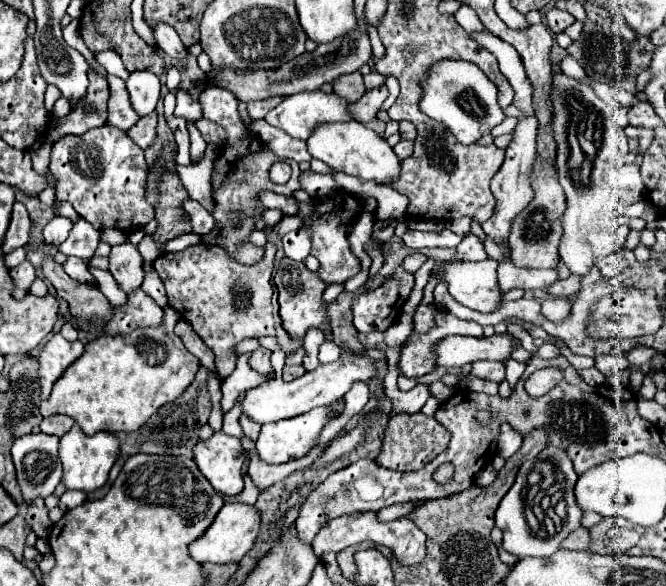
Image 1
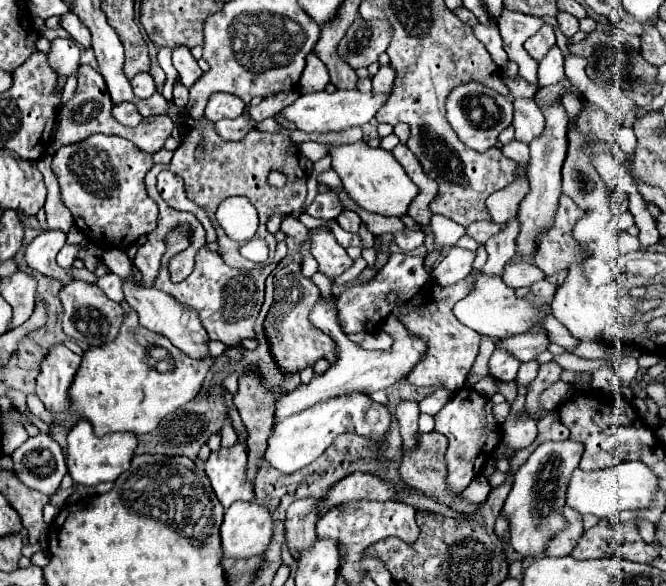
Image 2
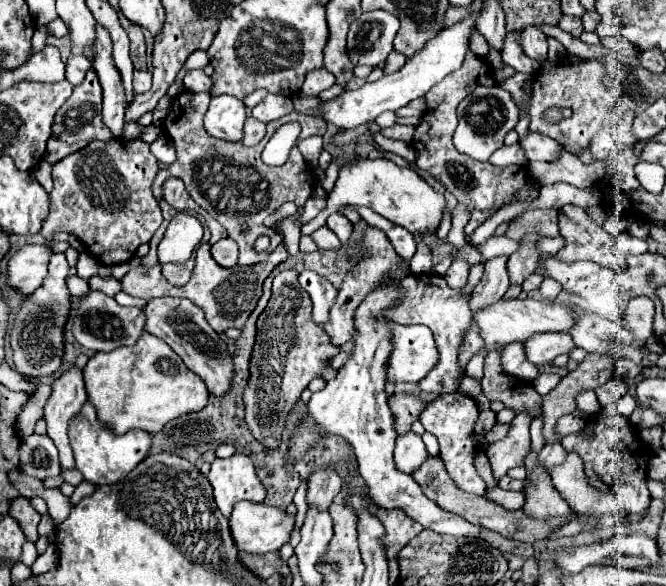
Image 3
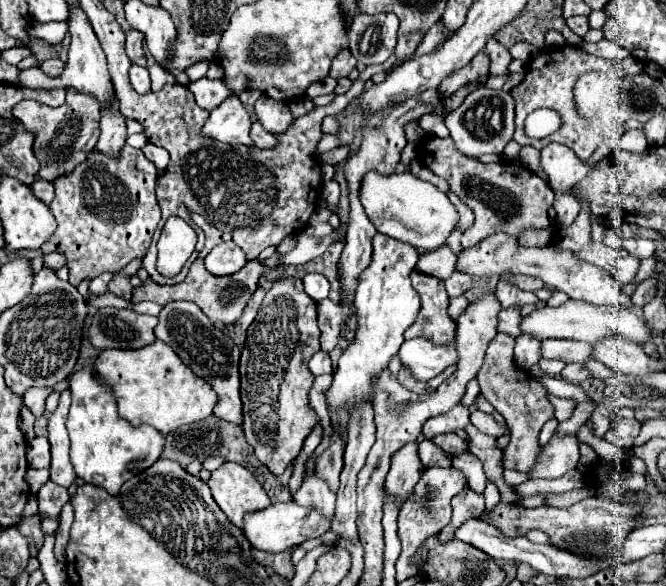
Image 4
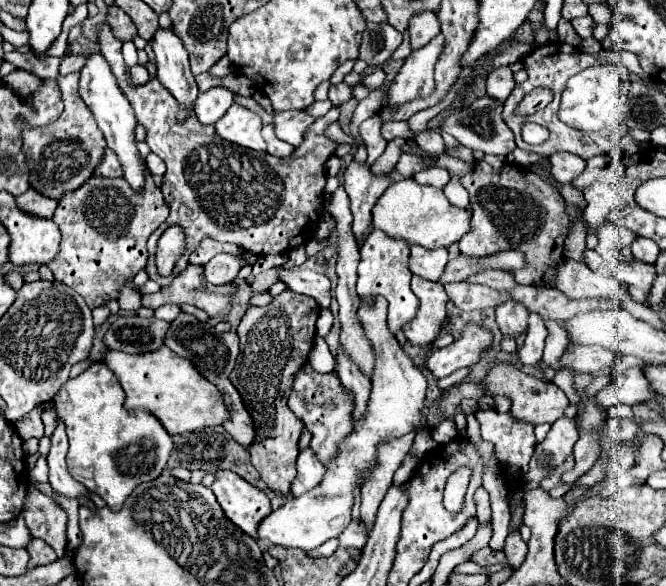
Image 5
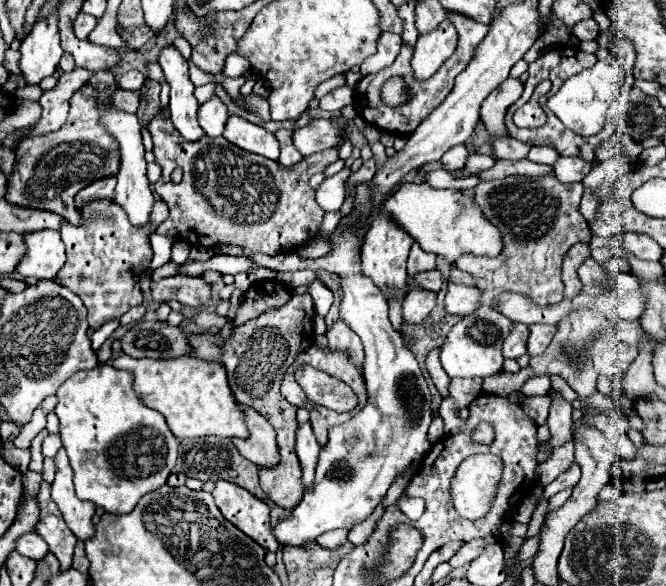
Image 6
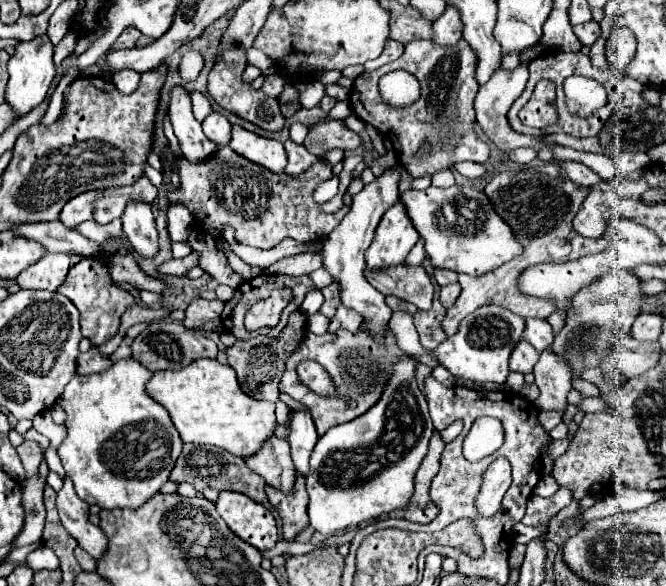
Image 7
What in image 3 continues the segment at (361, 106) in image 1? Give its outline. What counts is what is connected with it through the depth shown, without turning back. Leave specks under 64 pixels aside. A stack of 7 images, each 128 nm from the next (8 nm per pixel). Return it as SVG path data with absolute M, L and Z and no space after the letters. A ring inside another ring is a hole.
M392 52L390 56L388 56L388 60L386 60L386 68L384 68L384 72L386 74L390 74L390 72L396 72L396 70L400 70L402 66L404 66L404 62L406 62L408 58L404 56L404 54L400 54L400 52Z

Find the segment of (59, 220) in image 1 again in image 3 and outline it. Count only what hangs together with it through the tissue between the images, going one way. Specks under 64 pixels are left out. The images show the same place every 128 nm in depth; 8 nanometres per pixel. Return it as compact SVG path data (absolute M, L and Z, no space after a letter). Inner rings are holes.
M46 244L42 246L22 246L18 252L12 254L12 258L8 260L8 270L6 270L6 284L22 294L22 296L30 296L44 280L44 276L48 274L48 260L50 260L52 252L48 250ZM72 276L72 278L68 278L68 290L72 292L72 296L82 298L82 296L86 296L86 292L90 292L90 286L88 286L88 282L84 282L82 278Z

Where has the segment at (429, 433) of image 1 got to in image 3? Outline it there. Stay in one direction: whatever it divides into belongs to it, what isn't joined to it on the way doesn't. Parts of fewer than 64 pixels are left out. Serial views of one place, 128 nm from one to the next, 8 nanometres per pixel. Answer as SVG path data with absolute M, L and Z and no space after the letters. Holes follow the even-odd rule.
M428 458L422 468L418 468L412 478L420 484L422 492L434 500L436 504L440 504L444 510L450 510L454 514L460 514L462 518L466 518L468 522L472 524L478 524L478 526L484 526L488 530L494 530L498 534L502 534L504 538L512 538L512 540L520 540L520 542L528 542L528 544L534 544L536 540L544 540L554 528L562 526L564 522L568 520L536 520L532 516L528 516L526 512L522 510L506 510L502 508L500 504L488 500L488 498L480 498L476 494L468 494L468 492L462 492L456 484L452 484L448 472L444 470L444 464L440 458Z

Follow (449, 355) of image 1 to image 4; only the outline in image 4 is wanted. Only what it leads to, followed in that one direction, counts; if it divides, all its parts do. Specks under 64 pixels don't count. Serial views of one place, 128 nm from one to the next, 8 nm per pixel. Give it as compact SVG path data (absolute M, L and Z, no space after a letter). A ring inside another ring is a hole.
M544 340L542 342L542 358L554 358L562 362L580 362L594 358L592 346L588 342L574 340Z

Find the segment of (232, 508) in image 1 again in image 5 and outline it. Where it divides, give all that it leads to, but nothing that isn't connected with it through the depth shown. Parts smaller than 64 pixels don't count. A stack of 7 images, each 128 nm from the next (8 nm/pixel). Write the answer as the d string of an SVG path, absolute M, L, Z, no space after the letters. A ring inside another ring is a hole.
M378 296L374 302L360 300L358 322L364 328L364 336L368 336L368 342L372 344L376 354L368 412L364 412L364 420L360 420L360 424L354 426L352 434L340 442L340 448L332 464L326 464L324 480L312 492L292 498L282 508L274 510L270 516L262 520L262 524L258 526L260 540L268 540L272 544L280 544L286 548L312 550L322 546L326 540L340 536L340 532L344 532L344 528L352 520L352 506L356 500L354 492L362 488L362 484L368 480L370 470L378 464L376 462L378 444L388 442L392 438L400 438L410 432L422 432L430 428L424 414L424 398L428 382L420 372L420 368L414 366L412 358L404 354L396 336L392 336L392 332L388 330L386 300L382 296Z

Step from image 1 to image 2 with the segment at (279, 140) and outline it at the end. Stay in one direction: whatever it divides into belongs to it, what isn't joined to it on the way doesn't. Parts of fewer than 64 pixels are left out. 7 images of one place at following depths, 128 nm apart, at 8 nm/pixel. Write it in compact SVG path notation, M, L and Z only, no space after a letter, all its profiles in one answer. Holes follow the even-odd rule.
M302 142L302 144L296 144L294 150L296 150L296 152L300 150L300 154L306 156L306 158L310 158L312 162L318 162L320 158L324 158L324 156L328 154L326 148L324 148L322 144L316 144L316 142Z

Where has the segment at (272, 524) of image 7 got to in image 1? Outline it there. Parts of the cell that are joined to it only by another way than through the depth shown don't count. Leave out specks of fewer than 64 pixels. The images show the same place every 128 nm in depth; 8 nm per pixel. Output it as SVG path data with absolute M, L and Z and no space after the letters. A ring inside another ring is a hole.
M224 432L212 434L210 440L196 444L194 460L216 492L224 496L238 496L242 492L244 482L240 470L244 464L244 448L238 438Z

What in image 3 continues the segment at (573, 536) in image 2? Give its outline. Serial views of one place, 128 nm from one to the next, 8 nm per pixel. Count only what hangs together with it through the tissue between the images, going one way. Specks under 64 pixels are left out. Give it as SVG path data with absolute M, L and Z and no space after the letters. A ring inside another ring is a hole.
M528 452L524 458L526 466L526 504L524 512L528 512L534 518L550 518L550 516L568 516L572 508L568 502L564 502L564 496L556 492L550 474L536 464L536 452Z

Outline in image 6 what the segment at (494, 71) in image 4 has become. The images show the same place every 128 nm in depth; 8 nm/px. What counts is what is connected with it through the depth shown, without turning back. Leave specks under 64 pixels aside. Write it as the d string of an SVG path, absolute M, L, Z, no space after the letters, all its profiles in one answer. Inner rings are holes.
M506 78L504 84L500 84L500 88L496 88L482 104L480 108L480 120L484 122L488 134L492 138L504 138L510 136L506 124L504 124L504 116L506 110L522 96L524 84L518 78Z

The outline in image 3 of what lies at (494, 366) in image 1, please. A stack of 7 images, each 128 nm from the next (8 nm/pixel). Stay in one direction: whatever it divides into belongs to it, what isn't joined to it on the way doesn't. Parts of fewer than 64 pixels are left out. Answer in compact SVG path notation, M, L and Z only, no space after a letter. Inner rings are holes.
M512 342L512 344L504 346L502 368L510 376L516 376L516 378L522 378L522 380L530 380L530 382L536 380L538 374L540 374L538 368L532 362L528 362L522 342Z

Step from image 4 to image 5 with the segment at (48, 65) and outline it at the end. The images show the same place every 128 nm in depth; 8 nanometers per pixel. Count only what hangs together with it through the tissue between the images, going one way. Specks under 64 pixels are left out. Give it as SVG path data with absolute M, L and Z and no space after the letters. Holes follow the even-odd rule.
M86 54L78 56L64 56L60 64L60 74L70 74L70 72L80 72L80 68L86 64Z

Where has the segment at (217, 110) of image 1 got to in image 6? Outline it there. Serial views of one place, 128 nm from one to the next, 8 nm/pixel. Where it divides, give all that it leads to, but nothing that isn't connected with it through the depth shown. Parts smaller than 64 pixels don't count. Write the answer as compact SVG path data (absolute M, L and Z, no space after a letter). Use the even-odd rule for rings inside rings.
M240 116L228 118L224 138L230 140L232 144L236 144L238 148L244 148L246 152L252 152L252 154L260 154L260 156L266 156L272 160L278 160L278 156L280 156L276 136L270 134L268 130L240 118Z

